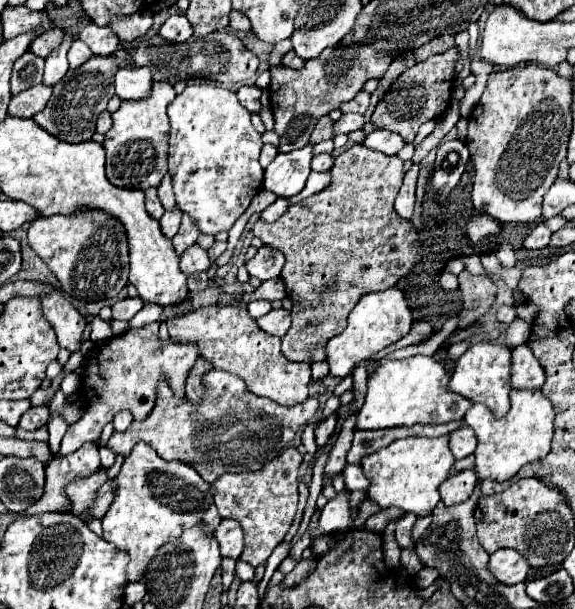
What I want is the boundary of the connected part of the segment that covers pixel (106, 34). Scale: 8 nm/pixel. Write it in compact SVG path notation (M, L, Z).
M94 23L84 27L82 33L78 35L78 39L84 41L94 55L112 55L120 43L120 39L116 37L116 33L110 27L100 27Z

